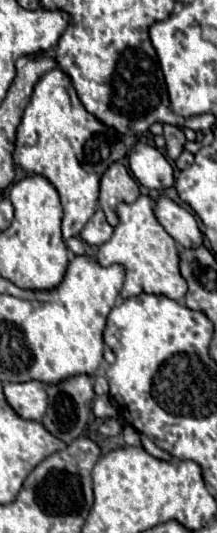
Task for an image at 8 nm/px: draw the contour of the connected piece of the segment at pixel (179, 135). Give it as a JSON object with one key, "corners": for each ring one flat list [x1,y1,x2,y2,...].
{"corners":[[164,125,164,133,162,135,166,139,166,157,170,161,178,159,178,155,182,153,182,145,186,141,184,133,178,127,174,127,174,125]]}

